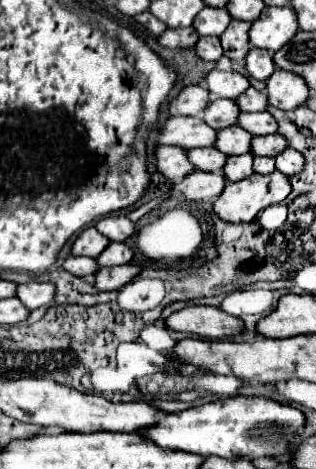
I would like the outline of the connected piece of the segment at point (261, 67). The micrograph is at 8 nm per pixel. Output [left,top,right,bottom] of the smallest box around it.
[245,48,275,80]

